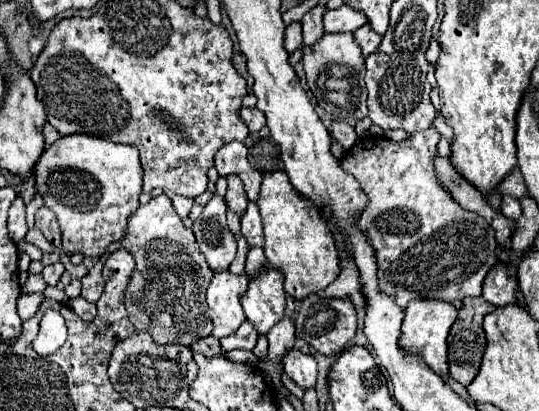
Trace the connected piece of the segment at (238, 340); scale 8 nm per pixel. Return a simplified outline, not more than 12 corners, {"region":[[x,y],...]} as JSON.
{"region":[[246,320],[232,336],[220,340],[224,350],[252,350],[258,340]]}

